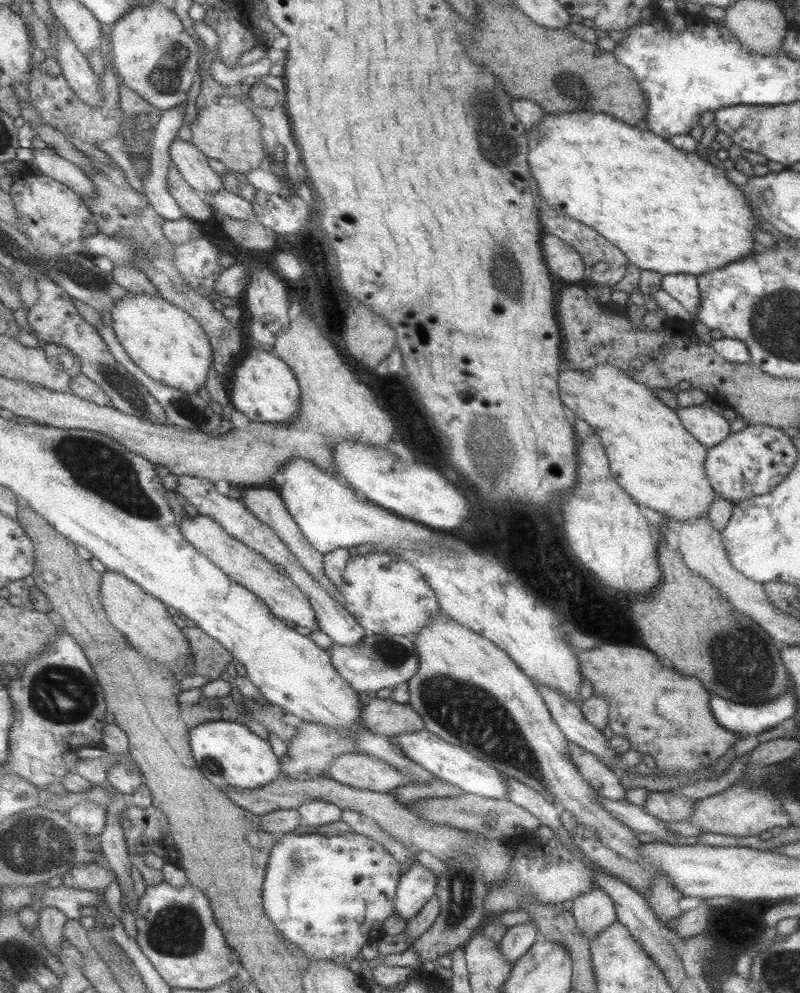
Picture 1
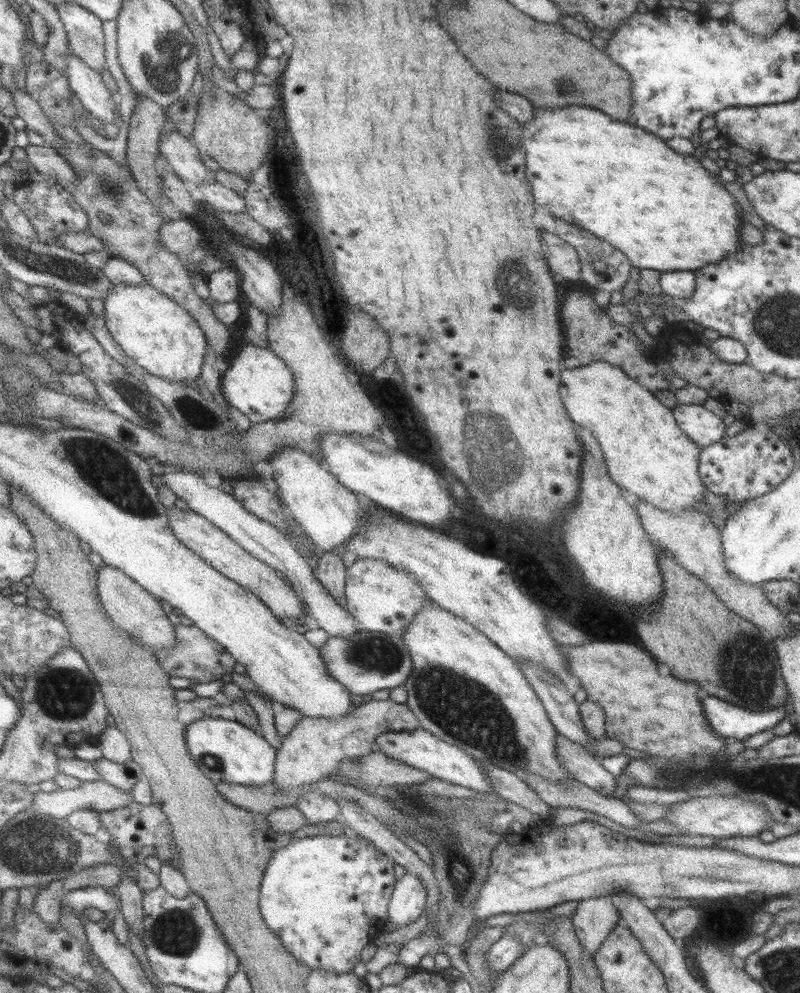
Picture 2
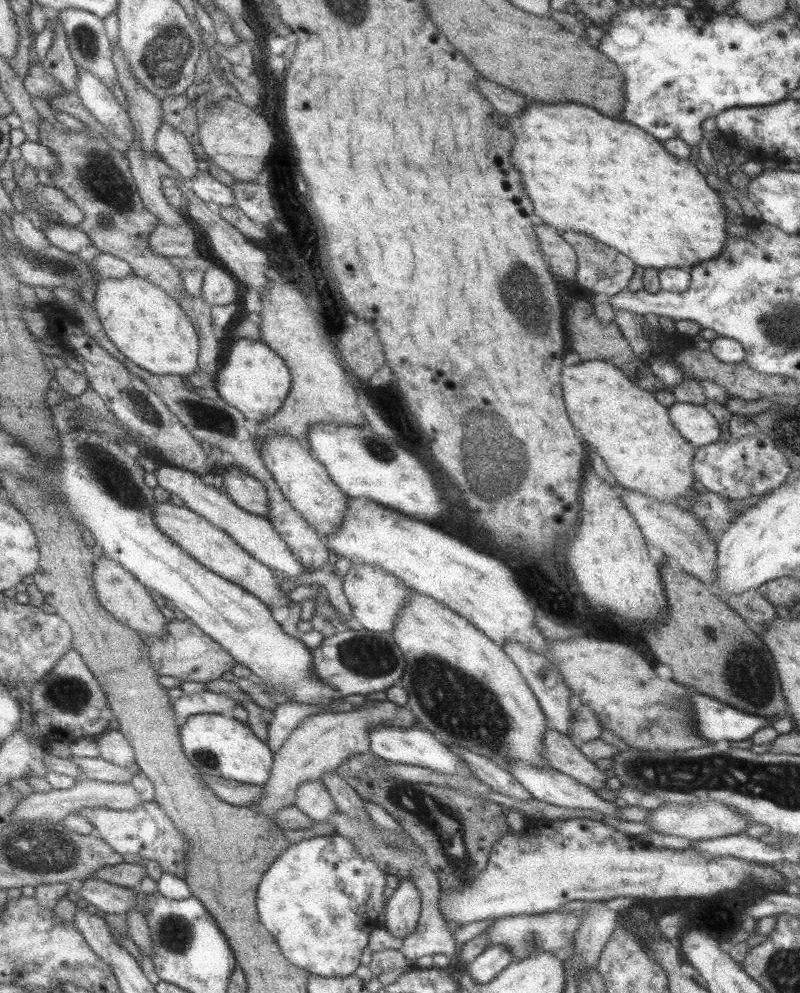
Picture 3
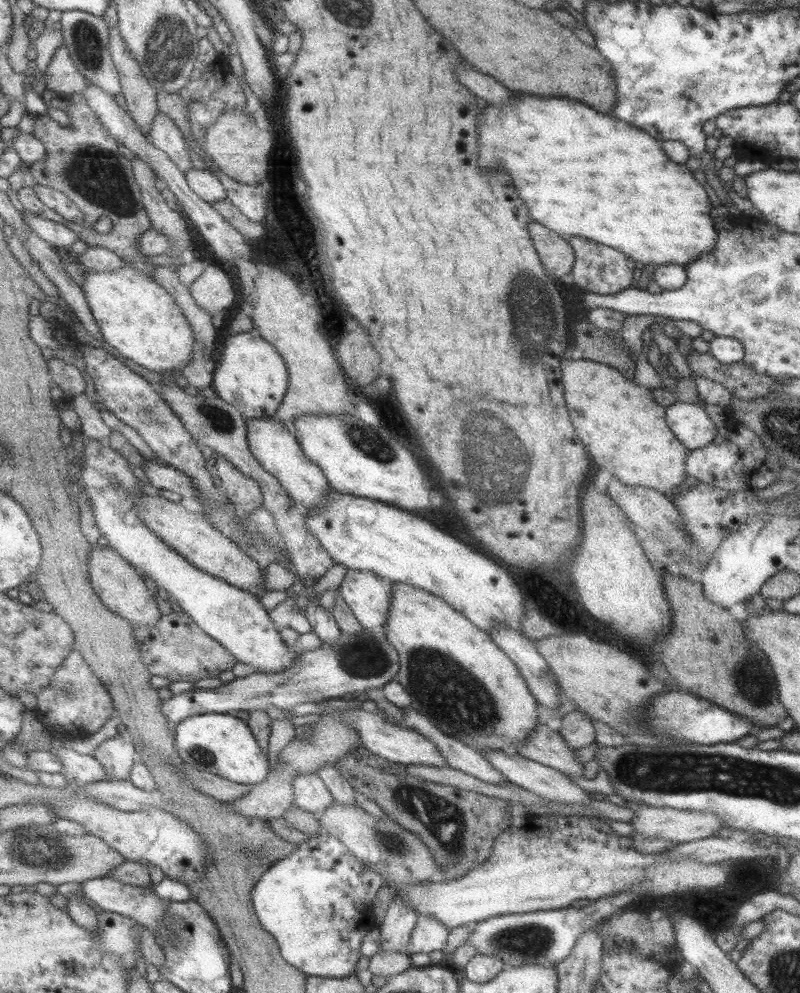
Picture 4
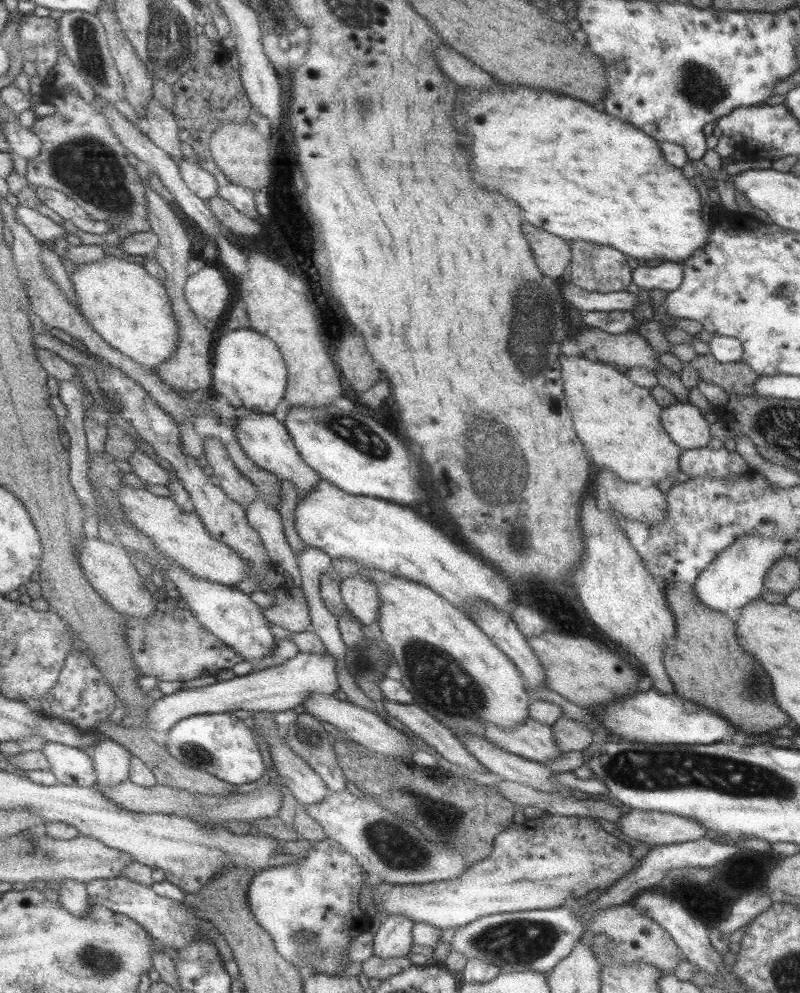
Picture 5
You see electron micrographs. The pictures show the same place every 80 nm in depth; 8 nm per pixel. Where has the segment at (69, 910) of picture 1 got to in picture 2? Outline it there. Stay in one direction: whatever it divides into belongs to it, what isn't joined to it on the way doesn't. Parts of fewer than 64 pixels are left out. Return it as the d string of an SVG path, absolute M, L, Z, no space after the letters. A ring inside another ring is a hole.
M86 886L70 890L60 904L67 905L76 915L80 915L85 908L97 908L97 910L110 915L120 910L120 900L115 894L115 888L100 886Z

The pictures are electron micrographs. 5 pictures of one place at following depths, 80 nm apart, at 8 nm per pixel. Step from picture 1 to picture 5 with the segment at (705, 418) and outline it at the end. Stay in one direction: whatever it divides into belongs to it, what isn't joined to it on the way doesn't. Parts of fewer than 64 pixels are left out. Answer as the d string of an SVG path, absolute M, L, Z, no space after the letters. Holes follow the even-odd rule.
M688 402L662 407L658 419L669 438L681 449L705 447L712 438L699 408Z

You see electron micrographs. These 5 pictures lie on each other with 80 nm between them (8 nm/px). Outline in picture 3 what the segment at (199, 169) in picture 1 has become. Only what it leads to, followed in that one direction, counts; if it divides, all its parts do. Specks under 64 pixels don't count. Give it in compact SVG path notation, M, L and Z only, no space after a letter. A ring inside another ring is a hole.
M167 121L159 123L154 139L155 150L168 168L175 169L183 178L189 179L200 172L197 169L198 159L186 136L167 124Z

